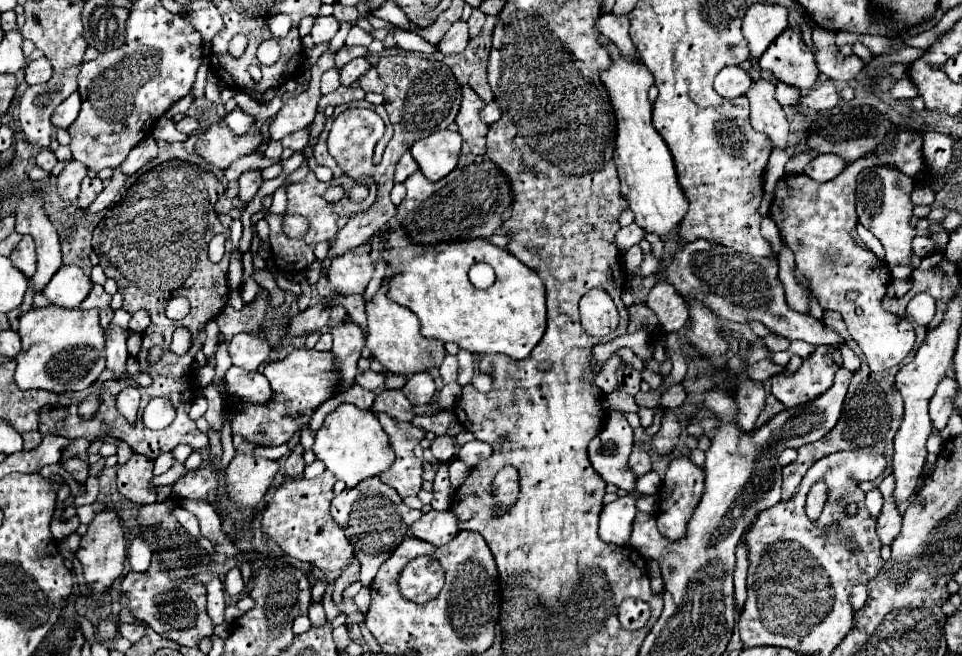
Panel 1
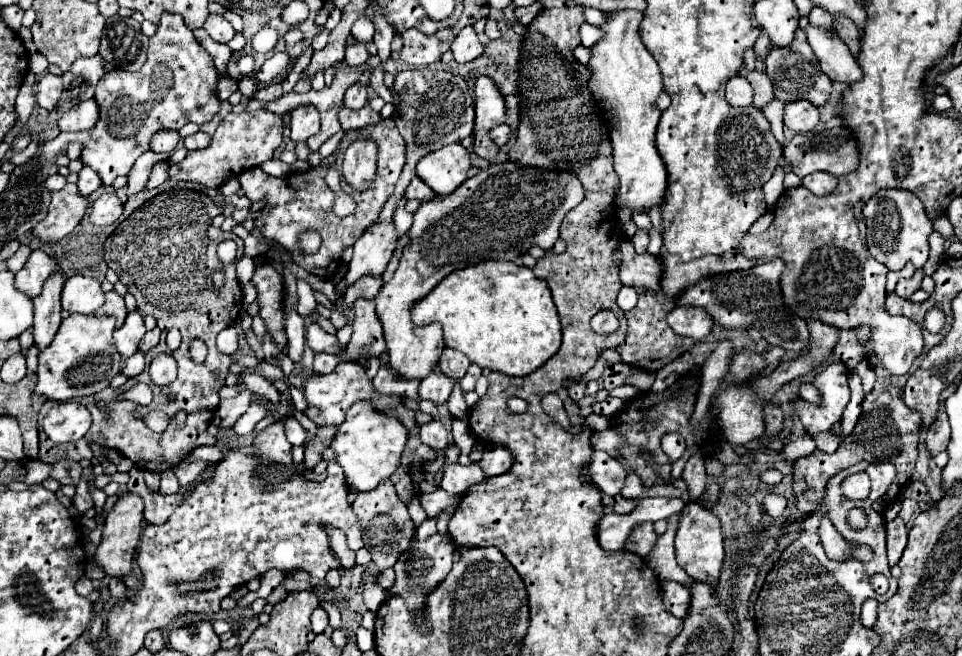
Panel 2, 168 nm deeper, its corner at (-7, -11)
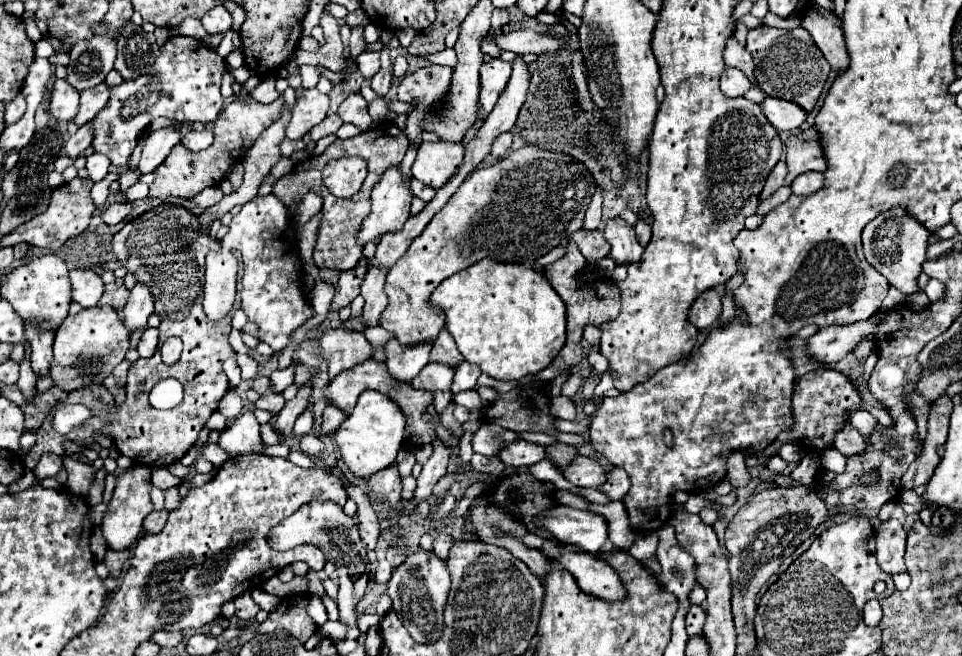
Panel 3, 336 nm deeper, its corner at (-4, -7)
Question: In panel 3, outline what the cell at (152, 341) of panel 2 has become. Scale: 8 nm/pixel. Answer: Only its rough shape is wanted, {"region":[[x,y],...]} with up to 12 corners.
{"region":[[146,328],[138,342],[142,358],[154,356],[158,328]]}

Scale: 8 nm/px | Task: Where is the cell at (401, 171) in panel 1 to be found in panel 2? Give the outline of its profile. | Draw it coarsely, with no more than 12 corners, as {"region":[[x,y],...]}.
{"region":[[419,176],[407,186],[405,198],[427,200],[433,190]]}

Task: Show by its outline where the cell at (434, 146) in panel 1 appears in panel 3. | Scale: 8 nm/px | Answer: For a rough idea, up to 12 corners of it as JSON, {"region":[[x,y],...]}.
{"region":[[422,142],[412,176],[442,188],[462,164],[464,146]]}

